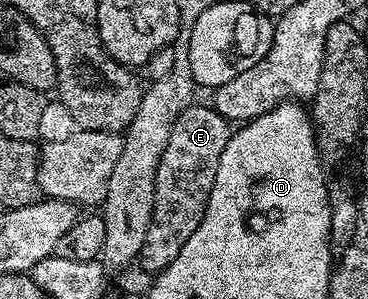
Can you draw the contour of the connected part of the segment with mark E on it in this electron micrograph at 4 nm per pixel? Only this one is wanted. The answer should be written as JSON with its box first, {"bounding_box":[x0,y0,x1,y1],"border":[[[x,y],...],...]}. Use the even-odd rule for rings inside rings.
{"bounding_box":[141,104,233,276],"border":[[[192,104],[181,112],[181,116],[177,116],[157,168],[155,216],[141,258],[141,263],[151,276],[169,268],[169,264],[177,260],[177,252],[185,248],[185,240],[197,232],[197,224],[201,224],[205,216],[209,192],[213,192],[221,152],[225,152],[225,144],[229,144],[233,133],[232,123],[222,118],[214,108],[199,105]]]}

